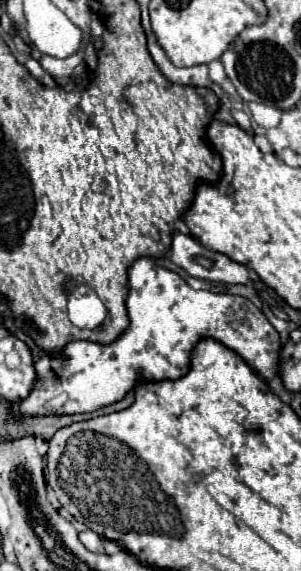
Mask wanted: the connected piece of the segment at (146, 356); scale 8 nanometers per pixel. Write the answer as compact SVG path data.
M151 257L137 259L127 271L127 287L129 295L125 299L125 307L129 313L129 327L109 345L99 345L93 341L71 341L63 347L61 353L45 355L35 363L37 383L31 395L19 401L17 415L63 415L63 413L89 413L111 405L125 397L129 389L135 387L135 381L149 379L179 379L189 369L189 355L195 343L203 337L211 337L221 341L235 353L243 357L249 367L255 367L267 381L277 375L277 353L281 349L281 341L277 331L271 327L267 317L245 297L231 293L213 293L207 289L191 289L183 277L175 271L169 271L155 263Z

